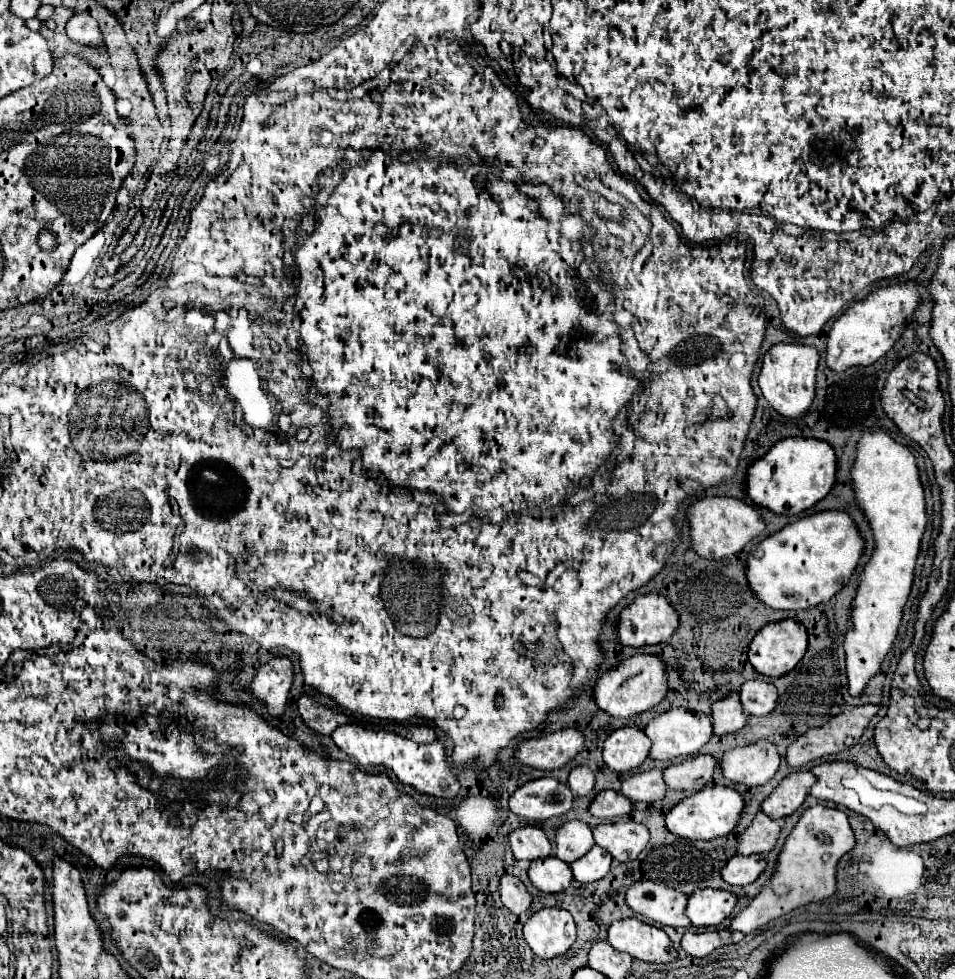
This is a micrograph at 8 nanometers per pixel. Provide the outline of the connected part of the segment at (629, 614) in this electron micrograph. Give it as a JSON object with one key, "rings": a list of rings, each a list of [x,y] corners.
{"rings":[[[658,594],[636,596],[630,606],[620,612],[616,626],[616,642],[620,646],[642,648],[670,638],[678,628],[678,614],[670,602]]]}

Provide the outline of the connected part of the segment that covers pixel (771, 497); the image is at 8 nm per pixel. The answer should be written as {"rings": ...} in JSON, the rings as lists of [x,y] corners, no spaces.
{"rings":[[[814,438],[778,440],[760,460],[754,460],[746,472],[746,498],[774,514],[800,514],[822,500],[836,482],[836,456],[828,442]]]}

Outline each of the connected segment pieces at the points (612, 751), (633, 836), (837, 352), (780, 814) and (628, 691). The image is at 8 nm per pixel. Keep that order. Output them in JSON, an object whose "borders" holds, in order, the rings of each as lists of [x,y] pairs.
{"borders":[[[[624,726],[614,730],[602,748],[606,766],[616,772],[634,772],[650,752],[650,738],[636,726]]],[[[632,820],[598,824],[594,828],[594,840],[600,848],[612,854],[620,862],[634,860],[648,844],[648,828]]],[[[916,282],[894,284],[878,288],[864,300],[850,306],[830,328],[826,344],[826,366],[834,372],[842,372],[852,366],[870,366],[880,360],[900,338],[900,328],[912,318],[918,308],[918,288]]],[[[810,770],[792,772],[762,802],[760,810],[774,820],[780,820],[780,818],[786,818],[786,816],[794,814],[802,806],[806,794],[808,794],[808,790],[812,788],[814,782],[816,782],[816,778]]],[[[636,654],[632,658],[626,658],[618,662],[614,668],[610,668],[606,674],[602,674],[596,680],[594,686],[594,700],[596,706],[614,716],[614,718],[632,718],[638,716],[652,706],[660,704],[662,698],[666,696],[666,676],[664,676],[664,664],[658,656],[650,654]]]]}

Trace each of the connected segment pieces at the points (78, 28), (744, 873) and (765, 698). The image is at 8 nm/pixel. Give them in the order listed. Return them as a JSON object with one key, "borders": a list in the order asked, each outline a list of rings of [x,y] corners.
{"borders":[[[[74,14],[66,24],[66,34],[76,44],[84,46],[102,44],[102,32],[98,28],[98,22],[90,14]]],[[[732,856],[726,866],[720,870],[720,876],[730,886],[746,886],[752,884],[760,872],[766,868],[766,862],[762,856]]],[[[764,680],[744,682],[740,688],[740,702],[750,716],[766,716],[774,710],[778,700],[778,692],[772,684]]]]}

